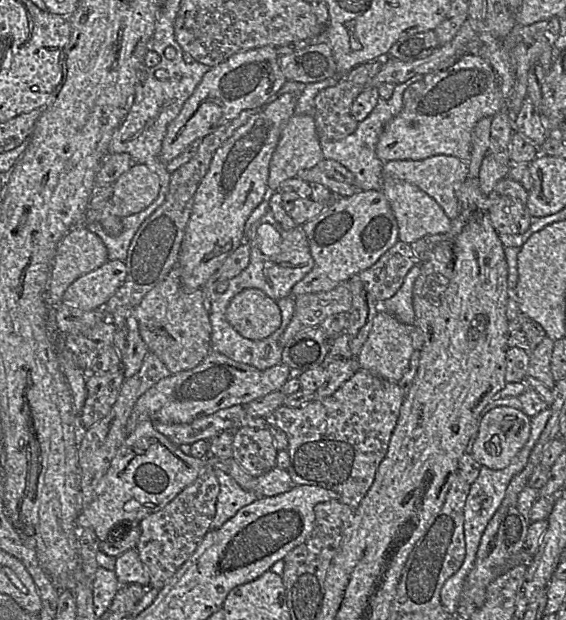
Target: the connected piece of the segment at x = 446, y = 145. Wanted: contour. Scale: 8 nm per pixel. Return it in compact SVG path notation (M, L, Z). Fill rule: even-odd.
M539 21L531 25L516 23L504 39L477 34L452 65L423 76L425 87L422 92L410 105L403 106L401 111L384 127L375 148L376 156L384 163L391 160L422 160L439 154L455 156L468 162L472 131L477 122L507 109L508 98L515 82L510 62L511 49L519 42L531 45L537 36L544 36L545 30L547 30L547 23Z

